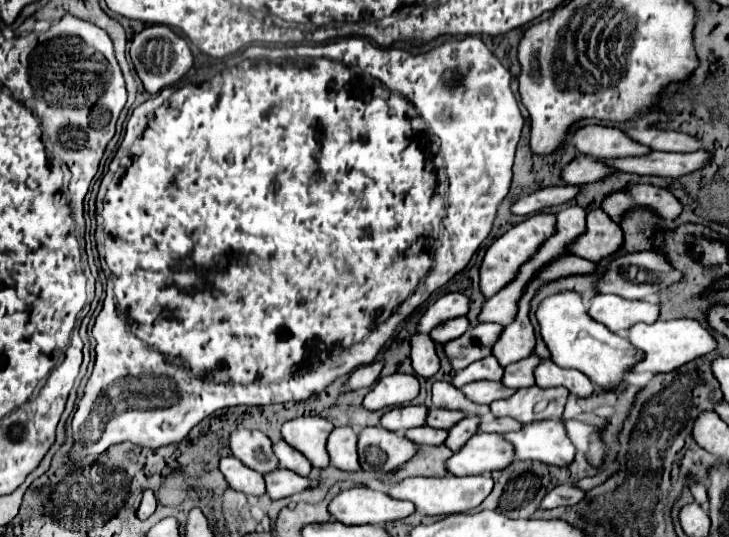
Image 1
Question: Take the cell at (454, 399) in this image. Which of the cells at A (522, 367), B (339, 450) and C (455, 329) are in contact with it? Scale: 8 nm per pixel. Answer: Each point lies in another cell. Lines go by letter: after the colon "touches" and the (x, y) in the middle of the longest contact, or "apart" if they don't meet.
A: apart
B: apart
C: apart

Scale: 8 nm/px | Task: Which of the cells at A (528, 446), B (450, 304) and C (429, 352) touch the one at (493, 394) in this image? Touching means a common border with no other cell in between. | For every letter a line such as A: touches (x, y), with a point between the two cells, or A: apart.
A: apart
B: apart
C: apart

